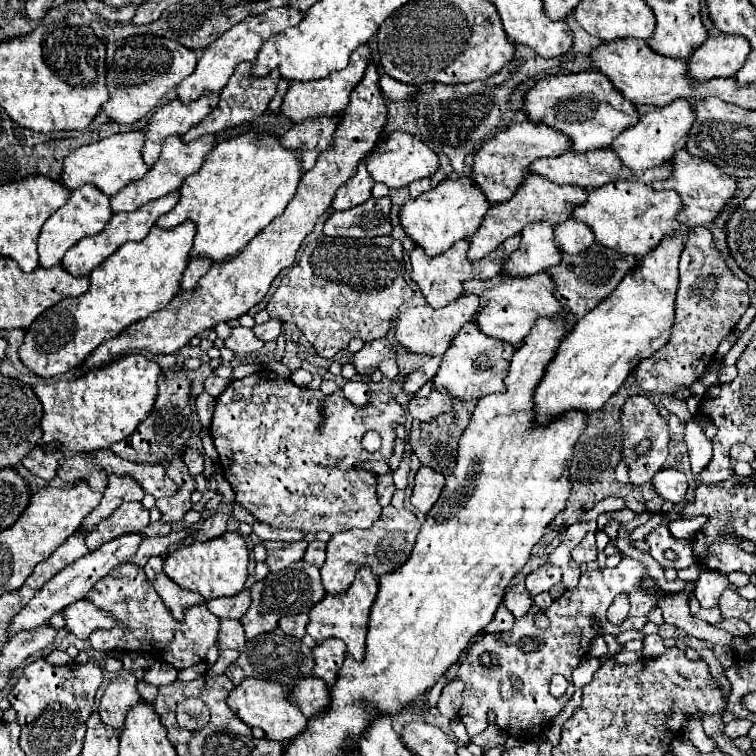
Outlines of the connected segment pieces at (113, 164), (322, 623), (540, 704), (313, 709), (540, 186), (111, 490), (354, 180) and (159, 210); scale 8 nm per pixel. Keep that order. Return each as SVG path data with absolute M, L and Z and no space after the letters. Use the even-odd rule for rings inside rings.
M129 131L129 133L117 133L107 139L101 139L97 143L85 145L81 149L75 149L69 157L63 161L63 173L61 183L67 189L79 189L83 185L95 185L99 191L103 191L107 197L113 197L119 193L125 185L141 179L149 167L141 159L141 145L145 143L143 131Z
M359 569L355 575L353 585L349 587L347 593L343 593L341 597L333 597L333 595L325 595L325 599L321 603L317 603L311 611L309 611L309 623L307 623L307 633L317 641L325 641L329 637L341 639L347 645L347 653L355 659L355 661L363 661L365 655L365 635L367 635L367 621L369 621L369 611L373 607L373 601L377 597L377 577L373 577L373 573L369 573L369 569Z
M623 557L623 561L615 567L615 569L593 569L593 571L587 571L581 575L579 579L579 585L575 589L569 589L565 591L559 599L553 601L551 607L547 609L539 609L537 605L533 605L529 609L529 613L521 619L515 621L515 627L505 635L507 639L503 639L503 635L481 635L475 643L471 643L471 647L467 649L459 669L457 669L457 679L465 683L465 691L463 691L463 707L459 711L459 721L465 725L467 729L467 735L469 737L475 737L479 735L481 731L487 729L489 725L489 713L495 713L495 725L499 729L503 729L505 733L517 737L517 739L525 739L525 741L531 741L535 739L537 735L541 735L545 731L545 727L553 721L553 717L567 705L567 701L571 699L575 687L573 687L573 681L571 681L571 671L579 665L579 661L583 659L583 655L589 653L589 645L591 645L591 639L597 637L601 631L603 633L609 633L613 637L617 637L619 633L623 631L629 631L629 629L643 629L643 625L649 621L649 611L657 607L657 597L659 595L665 595L665 591L651 591L651 589L645 589L641 585L641 581L647 577L647 569L641 561L635 561L631 557ZM625 593L629 597L629 603L631 603L631 615L627 617L627 621L623 621L621 625L611 625L605 617L609 605L613 603L613 599L617 595ZM543 611L549 619L551 619L551 625L549 629L541 631L535 627L533 623L533 617ZM559 673L563 675L567 681L569 681L569 687L565 691L565 695L561 695L559 699L553 697L549 693L549 681L551 677Z
M317 677L297 679L289 697L289 701L293 701L293 705L297 705L307 719L313 719L315 715L323 713L325 709L329 709L331 703L331 695L327 691L325 681Z
M527 175L509 201L489 207L489 211L485 213L477 233L473 237L469 237L467 259L477 261L477 259L485 257L493 249L497 249L505 239L517 235L527 223L547 221L547 223L551 223L555 227L555 225L567 221L569 219L569 209L573 205L577 205L577 201L583 201L585 197L587 197L587 191L581 189L581 187L557 185L557 183L553 183L553 181L549 181L549 179L541 177L541 175Z
M109 475L109 485L107 485L107 489L103 493L101 503L97 505L97 509L93 509L85 517L85 521L81 523L79 531L91 533L99 525L99 521L109 517L119 505L123 505L127 501L143 501L143 497L145 497L145 493L141 493L141 487L131 477Z
M361 161L359 171L349 179L349 183L339 187L339 191L331 203L331 209L333 211L347 211L351 207L365 203L371 197L373 185L375 185L375 181L369 177L369 173L365 169L365 161Z
M177 191L157 199L157 201L149 201L149 205L143 205L141 209L135 209L135 211L129 211L129 213L115 213L109 221L109 225L93 235L93 237L85 237L85 241L79 241L71 249L65 253L65 261L63 263L63 269L67 273L71 273L73 277L83 277L83 275L89 275L97 265L101 265L109 255L113 255L123 243L127 241L143 241L147 237L147 233L151 231L151 227L155 225L155 221L169 213L173 209L173 205L177 203Z

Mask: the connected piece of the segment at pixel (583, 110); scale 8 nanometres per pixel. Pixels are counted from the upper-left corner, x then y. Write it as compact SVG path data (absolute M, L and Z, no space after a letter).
M599 71L551 75L537 81L523 97L523 111L533 123L545 123L567 135L571 149L577 153L609 147L623 129L639 119L635 105L627 101Z

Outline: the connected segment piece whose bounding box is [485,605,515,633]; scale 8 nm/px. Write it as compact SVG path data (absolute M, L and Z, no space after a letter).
M501 605L493 617L493 621L485 627L485 633L501 633L501 631L509 631L513 627L515 617L505 609L505 605Z

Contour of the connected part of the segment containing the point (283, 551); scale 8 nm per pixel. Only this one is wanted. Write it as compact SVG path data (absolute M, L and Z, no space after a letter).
M265 541L263 543L267 549L267 565L271 571L279 571L289 567L295 561L301 561L307 549L307 541L297 541L297 543L275 543L275 541Z

